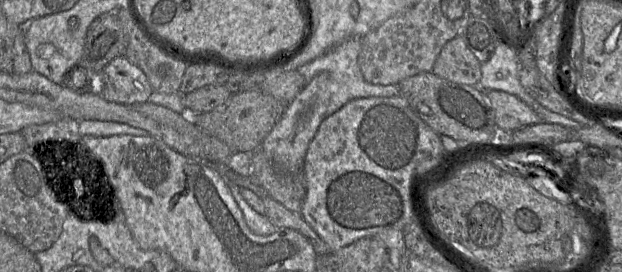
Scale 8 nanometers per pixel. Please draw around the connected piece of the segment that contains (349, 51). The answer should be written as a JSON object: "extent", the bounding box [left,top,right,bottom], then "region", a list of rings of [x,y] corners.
{"extent":[297,36,400,117],"region":[[[352,36],[344,42],[330,48],[312,61],[297,68],[298,72],[305,79],[305,85],[307,82],[311,81],[313,77],[321,72],[328,72],[330,75],[331,97],[326,110],[326,117],[338,111],[347,102],[353,99],[367,97],[391,97],[400,95],[398,84],[371,84],[364,80],[358,65],[358,56],[360,53],[360,37],[361,36]]]}

